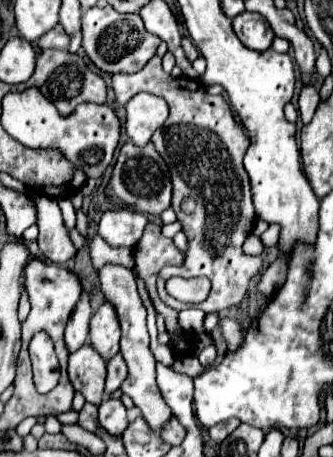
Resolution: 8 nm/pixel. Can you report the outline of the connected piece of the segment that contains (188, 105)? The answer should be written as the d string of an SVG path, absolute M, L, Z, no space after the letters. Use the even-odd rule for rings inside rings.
M155 55L141 71L133 75L113 75L113 91L117 103L121 105L125 105L131 95L137 95L139 91L159 95L169 105L169 119L151 141L169 167L173 179L173 211L183 225L189 245L183 265L161 269L157 277L161 301L177 311L189 307L167 295L165 281L173 275L207 275L213 283L211 295L207 301L199 303L197 309L205 313L219 313L237 305L245 297L251 277L263 265L261 257L251 257L241 251L245 237L257 221L249 177L241 163L249 145L243 127L235 123L229 103L221 95L209 95L199 81L187 81L187 77L173 79L161 69L159 55Z

